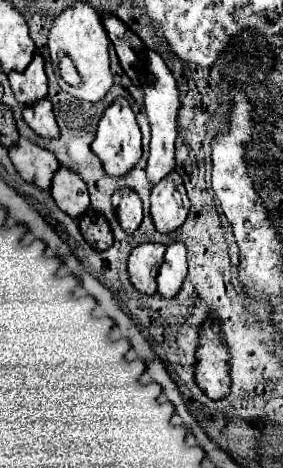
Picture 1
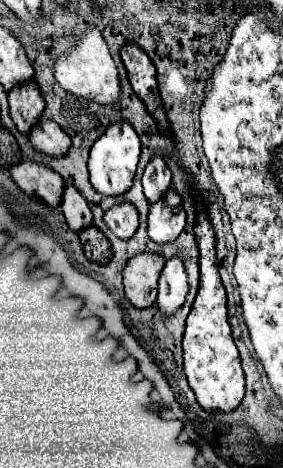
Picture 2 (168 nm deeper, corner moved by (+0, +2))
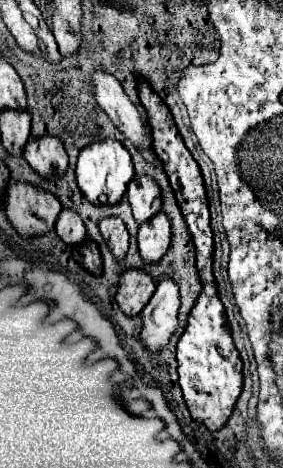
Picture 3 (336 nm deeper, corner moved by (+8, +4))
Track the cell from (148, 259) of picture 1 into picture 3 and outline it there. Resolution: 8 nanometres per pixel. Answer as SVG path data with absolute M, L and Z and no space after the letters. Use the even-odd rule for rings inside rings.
M126 269L118 281L116 303L126 315L138 315L152 297L154 287L154 279L144 269Z

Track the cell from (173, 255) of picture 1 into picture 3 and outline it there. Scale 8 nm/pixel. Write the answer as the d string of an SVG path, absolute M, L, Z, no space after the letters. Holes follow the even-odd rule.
M160 279L148 305L142 309L142 339L150 351L162 349L178 325L180 291L172 279Z

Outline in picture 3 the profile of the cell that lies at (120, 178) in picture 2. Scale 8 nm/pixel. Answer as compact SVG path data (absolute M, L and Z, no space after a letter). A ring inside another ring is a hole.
M114 139L96 141L88 147L84 147L78 155L76 181L78 181L78 187L84 193L84 197L94 205L114 205L114 203L118 203L122 199L122 195L126 193L126 187L132 181L132 177L134 177L132 157L130 157L128 149Z

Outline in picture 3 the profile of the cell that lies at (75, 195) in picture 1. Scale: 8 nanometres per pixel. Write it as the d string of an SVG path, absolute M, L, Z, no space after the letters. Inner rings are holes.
M64 207L62 213L58 215L58 221L56 221L56 233L60 235L60 239L64 243L76 245L76 243L84 241L86 227L84 227L84 221L80 219L80 215L76 215L76 211L68 211Z

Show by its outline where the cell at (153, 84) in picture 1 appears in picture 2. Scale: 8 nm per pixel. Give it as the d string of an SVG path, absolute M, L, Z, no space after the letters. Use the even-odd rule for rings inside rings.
M154 157L142 175L142 185L144 185L144 195L148 203L156 203L168 189L170 189L170 169L166 167L162 157Z

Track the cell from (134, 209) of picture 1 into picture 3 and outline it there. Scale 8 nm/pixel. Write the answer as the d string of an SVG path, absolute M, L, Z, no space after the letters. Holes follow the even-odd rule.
M104 217L98 223L104 241L108 243L112 255L116 259L122 259L128 251L128 229L126 223L120 217Z

